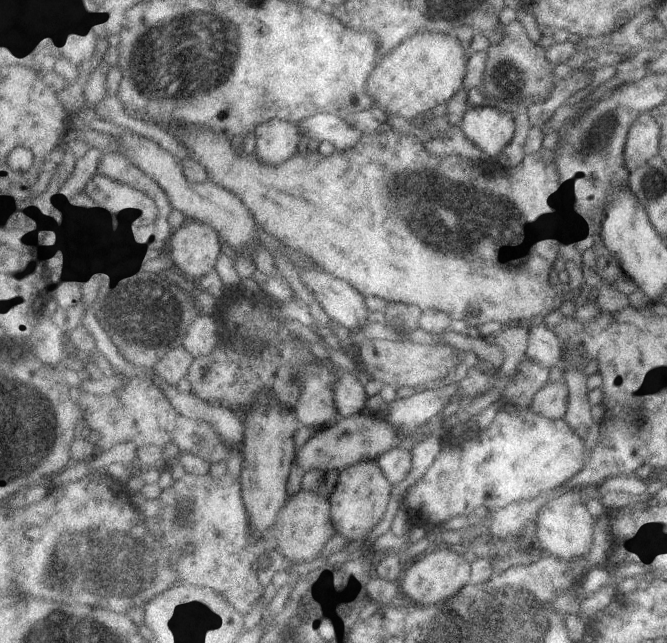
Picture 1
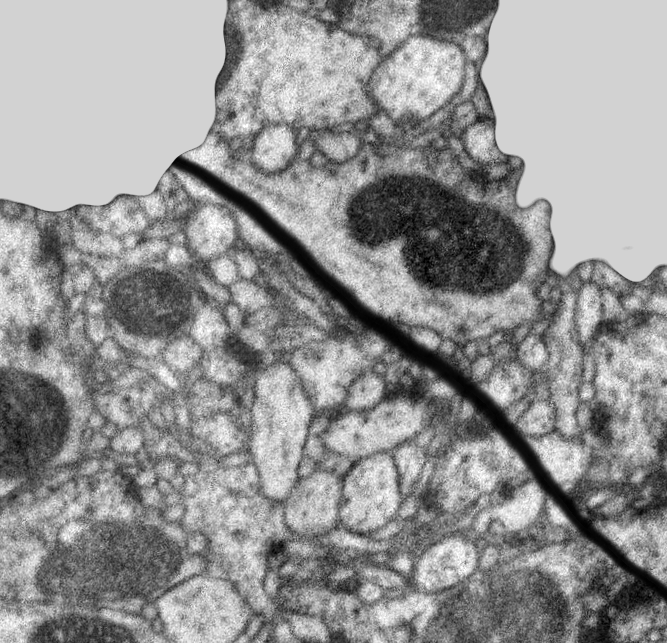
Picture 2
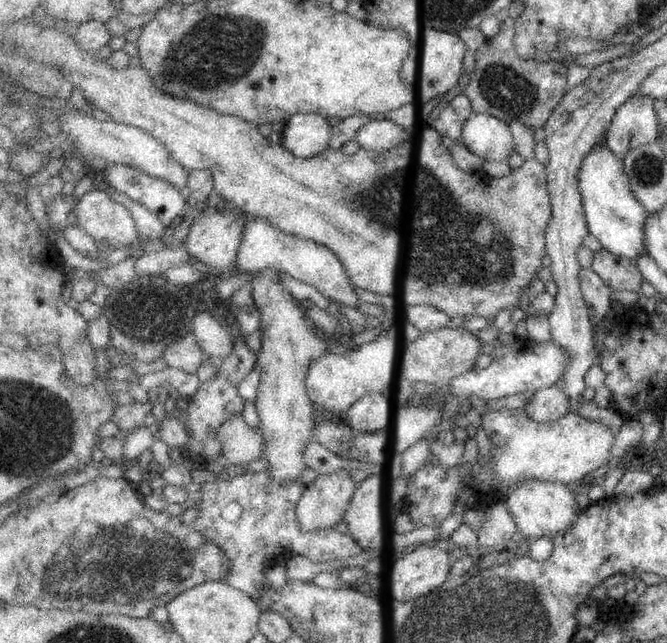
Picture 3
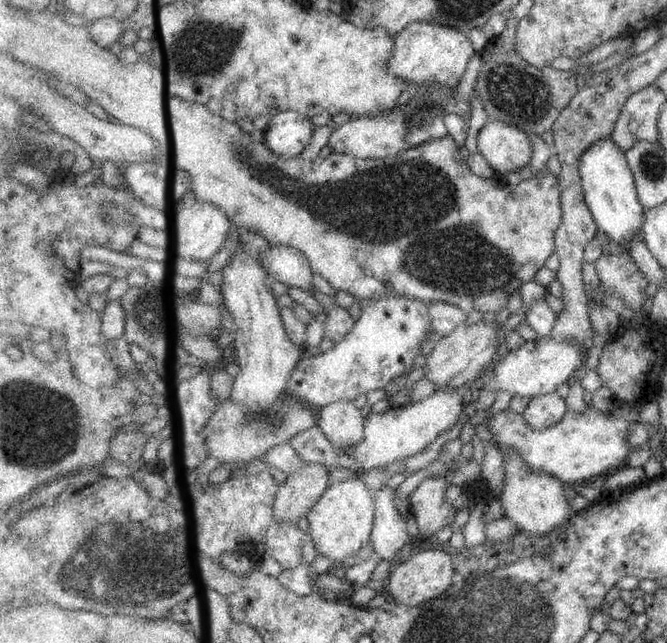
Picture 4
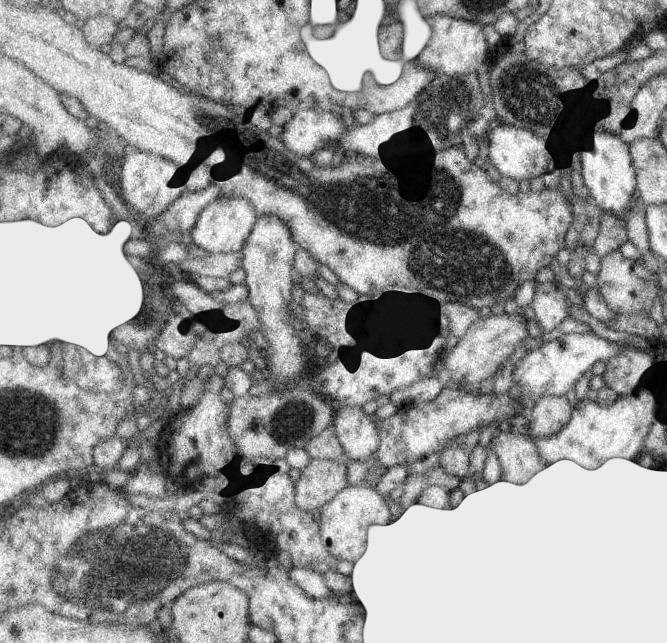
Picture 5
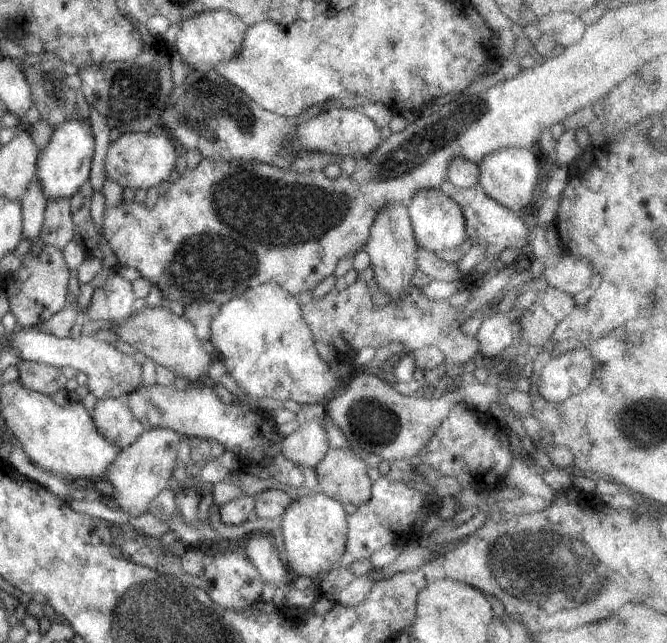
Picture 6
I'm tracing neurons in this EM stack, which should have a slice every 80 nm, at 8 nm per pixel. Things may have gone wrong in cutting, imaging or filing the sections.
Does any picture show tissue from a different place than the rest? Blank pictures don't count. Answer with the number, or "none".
none

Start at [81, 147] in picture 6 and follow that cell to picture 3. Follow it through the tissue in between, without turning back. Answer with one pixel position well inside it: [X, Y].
[618, 219]

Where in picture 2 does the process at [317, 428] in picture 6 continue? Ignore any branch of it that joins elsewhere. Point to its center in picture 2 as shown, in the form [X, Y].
[368, 391]

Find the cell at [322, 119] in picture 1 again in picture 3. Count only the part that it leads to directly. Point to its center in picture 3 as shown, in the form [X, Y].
[385, 135]

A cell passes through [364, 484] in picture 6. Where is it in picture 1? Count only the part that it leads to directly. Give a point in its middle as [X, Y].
[304, 527]

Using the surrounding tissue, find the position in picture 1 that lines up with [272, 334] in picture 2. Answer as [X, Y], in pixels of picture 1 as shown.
[263, 344]

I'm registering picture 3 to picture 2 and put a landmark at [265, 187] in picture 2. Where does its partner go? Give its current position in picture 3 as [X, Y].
[292, 172]

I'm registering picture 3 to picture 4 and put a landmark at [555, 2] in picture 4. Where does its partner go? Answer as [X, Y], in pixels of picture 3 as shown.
[550, 1]

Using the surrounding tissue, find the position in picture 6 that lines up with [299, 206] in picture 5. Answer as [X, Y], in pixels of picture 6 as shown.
[367, 206]

